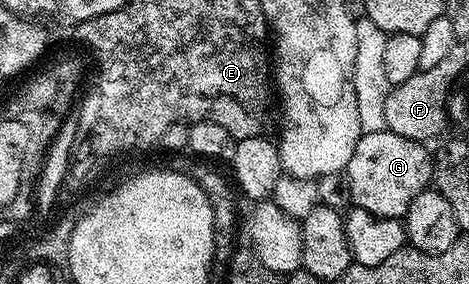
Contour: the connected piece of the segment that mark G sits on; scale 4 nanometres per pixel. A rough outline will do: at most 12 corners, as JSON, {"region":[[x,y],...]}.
{"region":[[363,133],[344,170],[350,201],[405,218],[434,176],[423,142]]}

